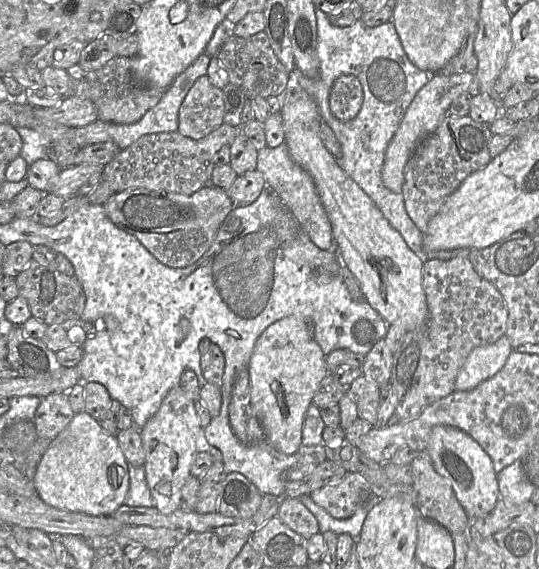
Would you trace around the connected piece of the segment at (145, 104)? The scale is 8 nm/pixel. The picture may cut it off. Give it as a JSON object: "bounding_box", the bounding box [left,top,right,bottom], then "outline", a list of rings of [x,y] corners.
{"bounding_box":[67,56,166,124],"outline":[[[116,56],[98,70],[86,71],[78,64],[69,67],[67,73],[72,81],[72,93],[69,96],[77,96],[91,100],[97,108],[98,119],[101,121],[114,124],[133,124],[138,122],[147,111],[152,109],[160,101],[166,89],[157,88],[139,81],[134,76],[131,61],[132,57]]]}

